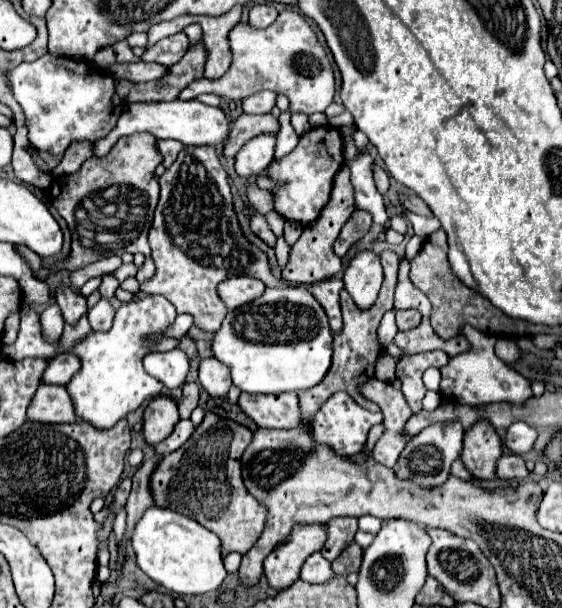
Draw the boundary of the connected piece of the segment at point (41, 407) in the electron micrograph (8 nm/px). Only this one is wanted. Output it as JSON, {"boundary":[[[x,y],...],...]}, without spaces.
{"boundary":[[[41,384],[41,388],[35,392],[27,420],[43,422],[43,424],[71,424],[77,420],[73,402],[69,398],[69,392],[65,386],[55,384]]]}

